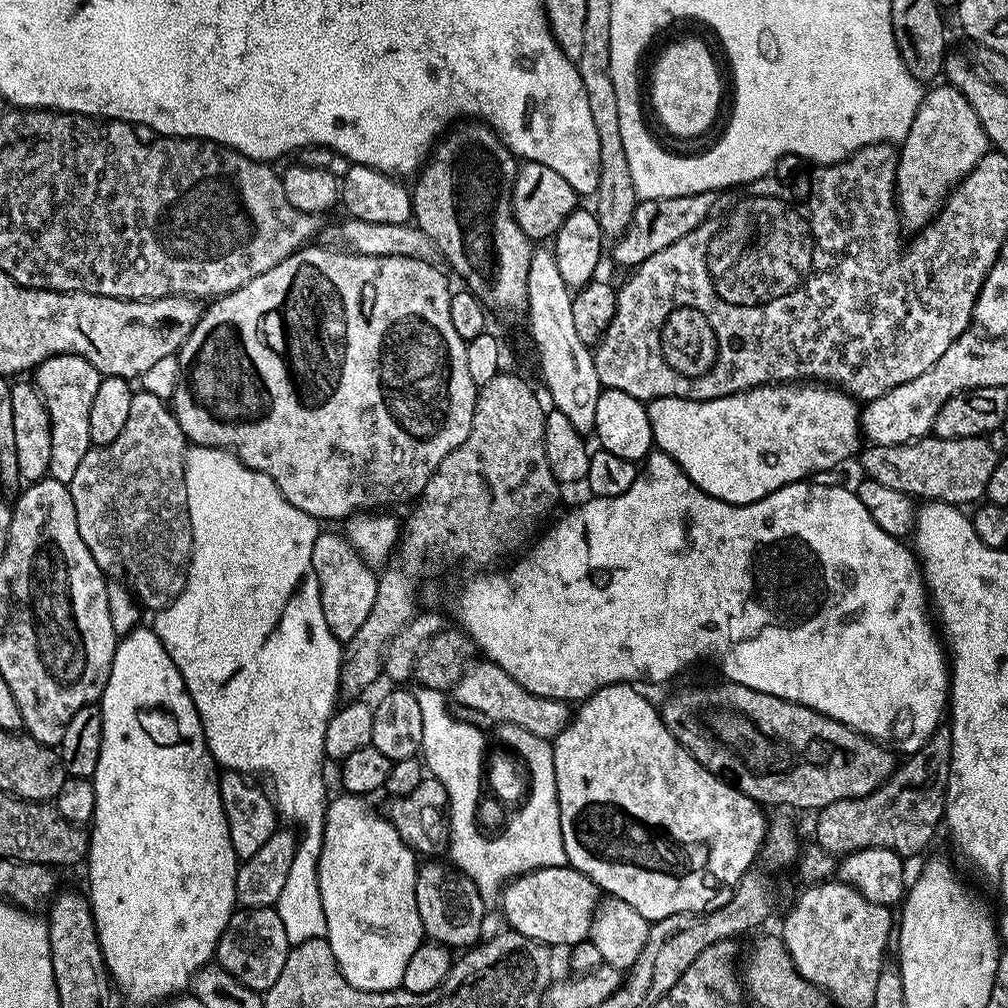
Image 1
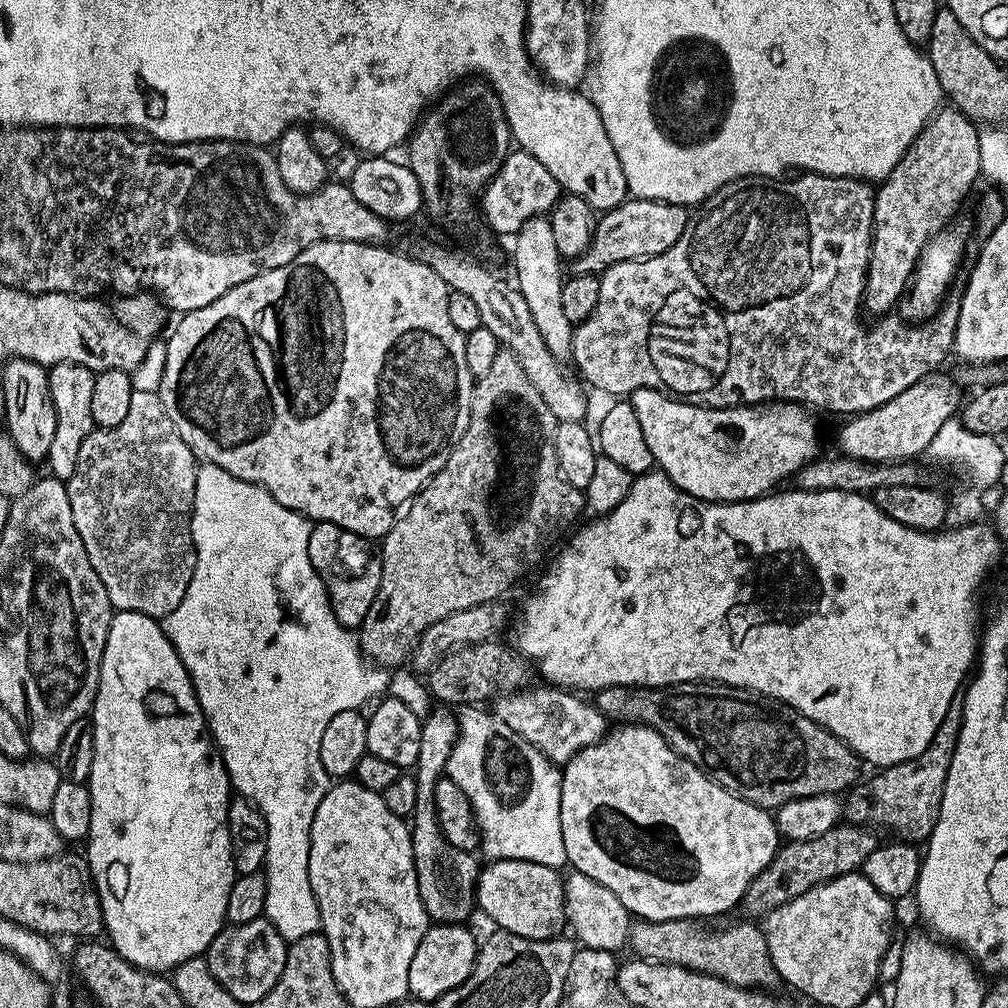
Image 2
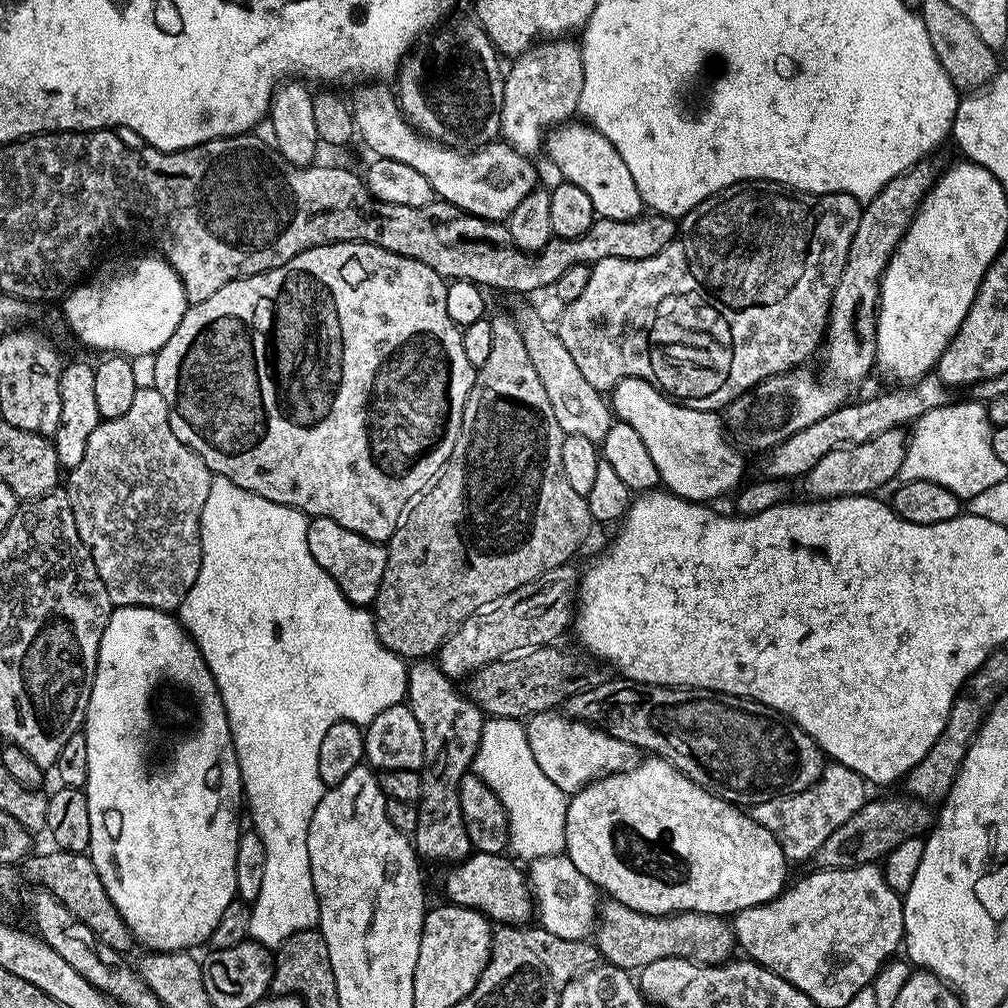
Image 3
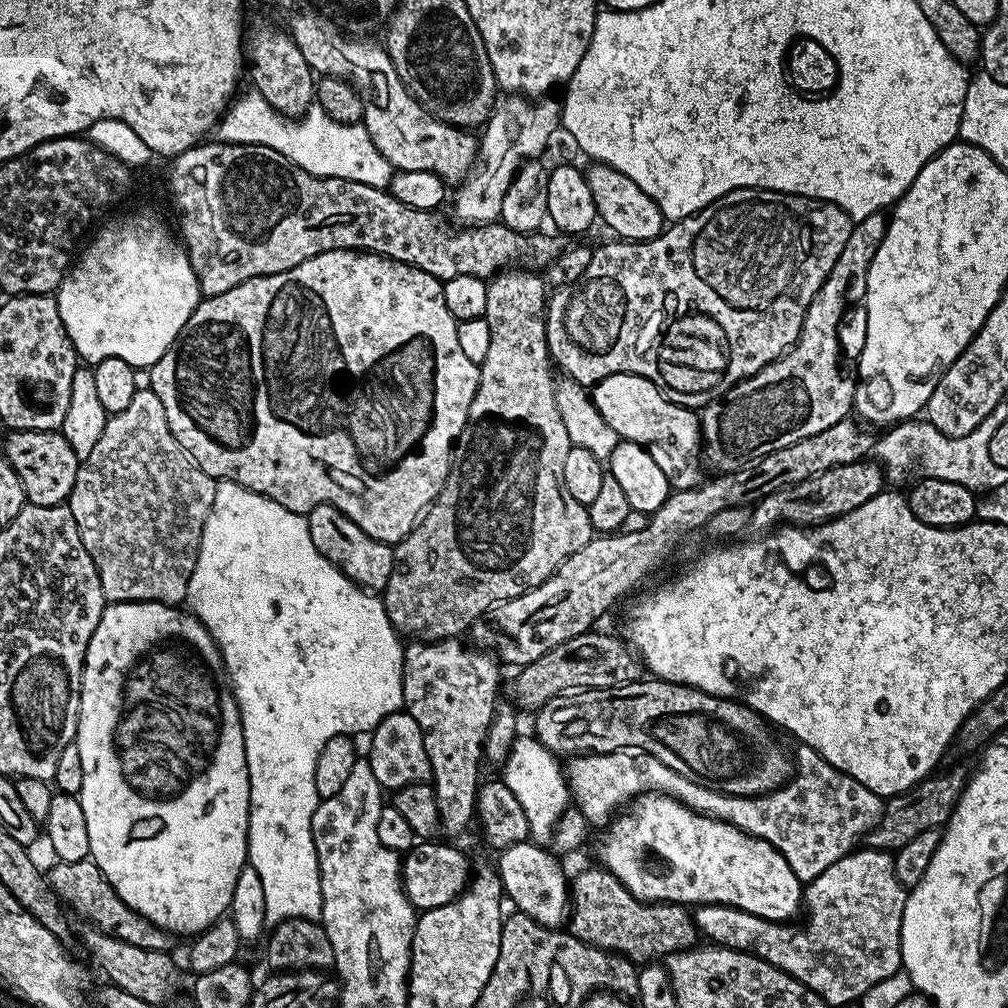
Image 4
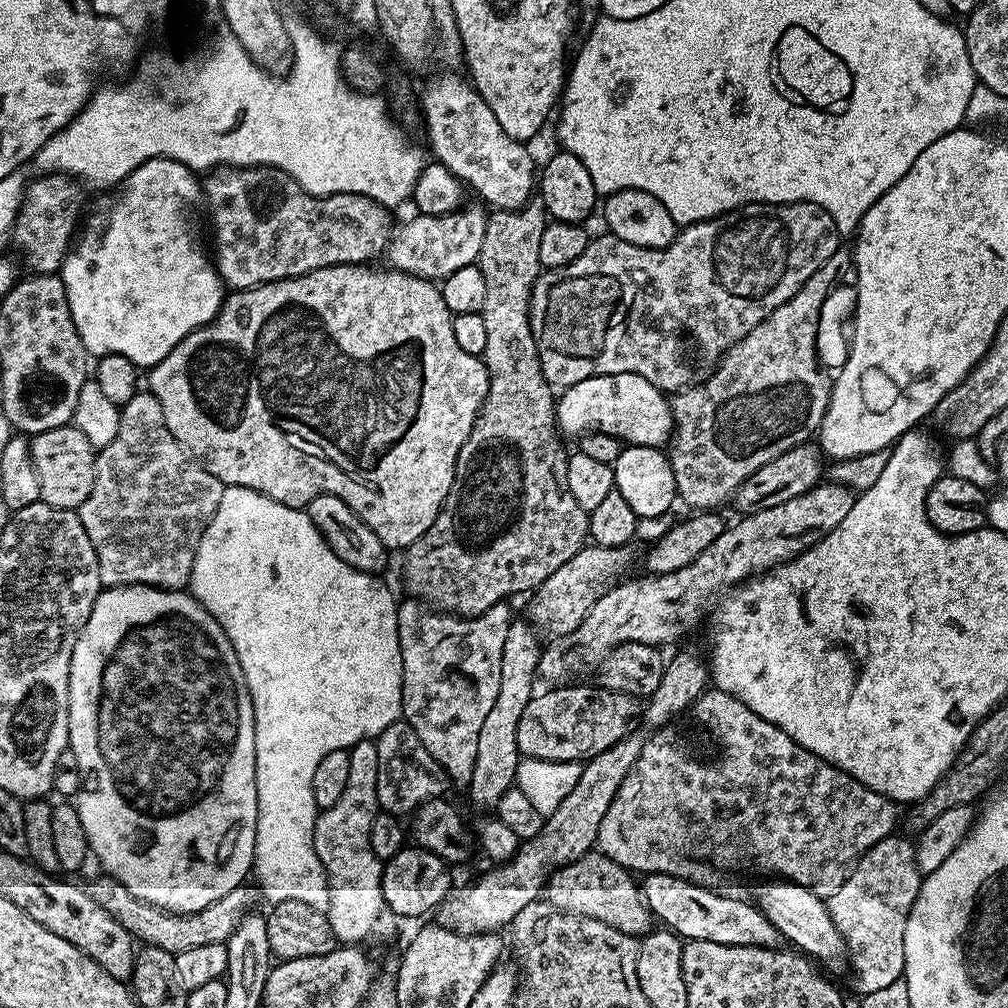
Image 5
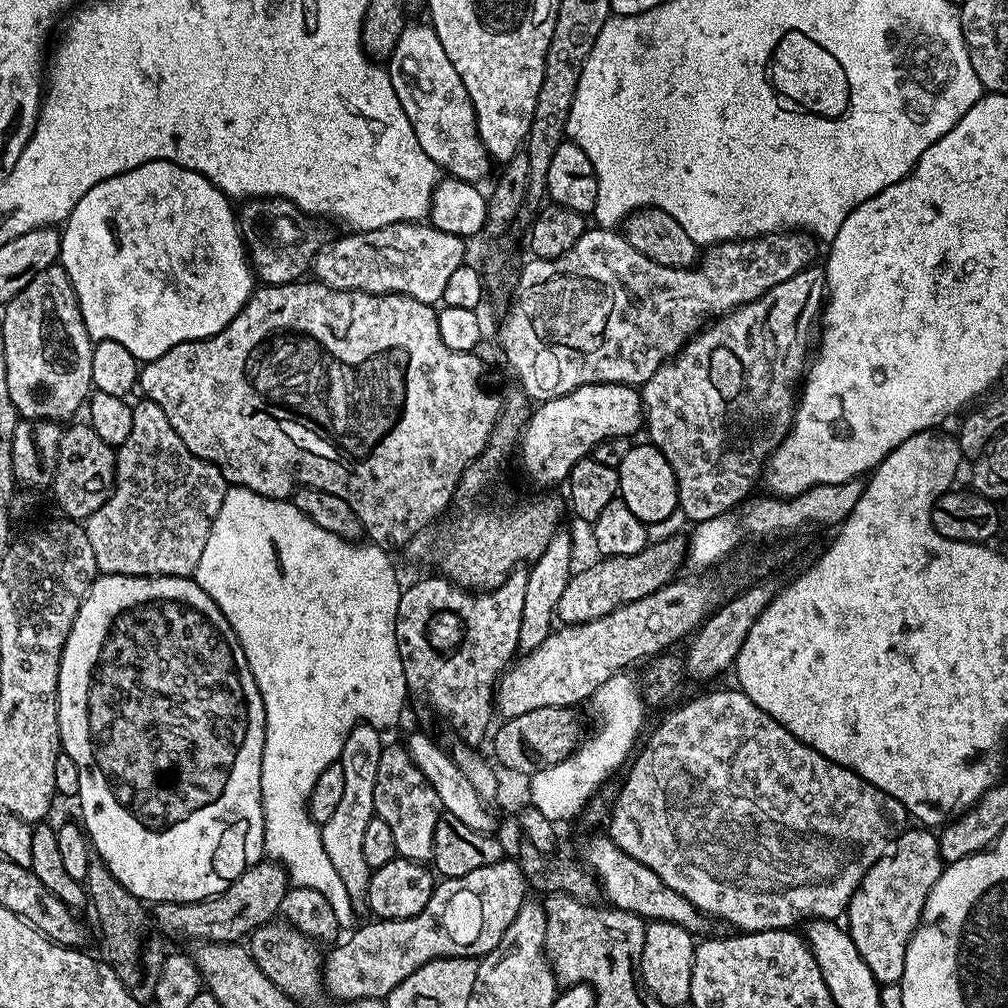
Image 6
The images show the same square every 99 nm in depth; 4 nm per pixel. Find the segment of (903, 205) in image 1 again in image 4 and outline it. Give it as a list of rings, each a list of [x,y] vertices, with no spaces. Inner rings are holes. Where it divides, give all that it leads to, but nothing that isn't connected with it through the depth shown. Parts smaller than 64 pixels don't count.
[[[880,214],[855,221],[834,270],[806,310],[796,345],[758,374],[738,382],[725,396],[704,405],[698,416],[702,456],[716,470],[745,468],[782,446],[794,446],[810,434],[822,434],[822,430],[849,419],[856,402],[856,380],[840,373],[840,319],[851,300],[863,301],[870,262],[887,229],[888,221]]]

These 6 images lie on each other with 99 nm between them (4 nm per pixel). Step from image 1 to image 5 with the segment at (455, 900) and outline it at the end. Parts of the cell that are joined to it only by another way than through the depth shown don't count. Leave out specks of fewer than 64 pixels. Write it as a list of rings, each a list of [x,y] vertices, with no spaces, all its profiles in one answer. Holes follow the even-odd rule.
[[[404,598],[399,601],[398,646],[402,654],[402,716],[408,725],[422,738],[422,746],[448,773],[453,785],[466,786],[474,774],[474,761],[478,759],[478,734],[482,731],[482,722],[498,698],[498,678],[502,678],[502,645],[506,643],[506,634],[512,625],[514,613],[507,603],[490,606],[480,616],[454,616],[438,612],[427,604],[415,599]]]

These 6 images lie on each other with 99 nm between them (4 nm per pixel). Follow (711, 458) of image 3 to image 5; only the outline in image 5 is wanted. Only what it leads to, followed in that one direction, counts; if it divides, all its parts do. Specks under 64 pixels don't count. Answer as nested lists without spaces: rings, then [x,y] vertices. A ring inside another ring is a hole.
[[[633,372],[582,378],[582,382],[563,389],[556,400],[554,424],[561,437],[573,436],[573,438],[579,438],[587,436],[590,432],[601,432],[607,436],[613,436],[615,440],[619,440],[628,446],[637,444],[638,446],[650,446],[651,448],[660,448],[667,445],[673,430],[672,409],[665,393],[654,387],[650,382],[646,382],[646,378],[642,378]]]

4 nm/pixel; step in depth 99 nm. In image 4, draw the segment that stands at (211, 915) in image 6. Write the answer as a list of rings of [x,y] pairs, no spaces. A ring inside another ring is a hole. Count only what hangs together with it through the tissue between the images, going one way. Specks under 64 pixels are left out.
[[[90,858],[78,862],[56,862],[52,869],[47,869],[46,879],[53,892],[61,901],[73,904],[82,915],[88,919],[87,923],[93,928],[100,928],[106,934],[114,938],[120,938],[122,942],[130,942],[130,946],[138,946],[142,950],[158,950],[171,953],[172,947],[178,943],[177,937],[171,932],[162,930],[150,922],[150,918],[142,918],[110,886],[110,882],[102,874],[102,870]]]

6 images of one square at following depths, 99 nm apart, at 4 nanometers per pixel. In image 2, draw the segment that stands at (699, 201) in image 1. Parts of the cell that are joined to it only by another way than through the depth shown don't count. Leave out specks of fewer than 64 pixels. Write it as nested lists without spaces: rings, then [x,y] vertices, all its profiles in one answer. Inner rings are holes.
[[[629,198],[617,208],[603,213],[597,219],[596,229],[590,238],[590,246],[581,256],[571,257],[571,275],[586,276],[589,274],[603,274],[610,266],[627,260],[644,260],[648,256],[657,256],[678,238],[688,228],[690,223],[689,209],[683,204],[671,204],[665,200],[638,200]]]

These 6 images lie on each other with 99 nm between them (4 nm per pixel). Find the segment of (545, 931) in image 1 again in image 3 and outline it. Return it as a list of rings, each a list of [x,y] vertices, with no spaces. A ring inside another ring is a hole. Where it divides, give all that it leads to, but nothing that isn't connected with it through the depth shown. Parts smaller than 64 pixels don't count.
[[[473,851],[471,856],[447,869],[444,892],[453,904],[464,908],[477,908],[489,920],[500,926],[524,926],[534,916],[534,889],[522,867],[515,868],[504,854],[486,854]]]

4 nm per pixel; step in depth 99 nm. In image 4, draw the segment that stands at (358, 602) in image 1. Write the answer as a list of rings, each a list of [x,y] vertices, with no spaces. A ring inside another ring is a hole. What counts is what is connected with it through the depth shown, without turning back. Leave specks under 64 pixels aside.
[[[329,504],[314,506],[314,510],[306,513],[306,519],[310,538],[314,538],[314,546],[318,546],[326,559],[334,562],[334,566],[338,566],[338,570],[342,570],[342,574],[346,574],[346,578],[353,580],[358,587],[366,588],[373,594],[383,593],[386,582],[390,582],[390,570],[394,566],[393,545],[370,538],[362,526],[350,522],[342,510]]]

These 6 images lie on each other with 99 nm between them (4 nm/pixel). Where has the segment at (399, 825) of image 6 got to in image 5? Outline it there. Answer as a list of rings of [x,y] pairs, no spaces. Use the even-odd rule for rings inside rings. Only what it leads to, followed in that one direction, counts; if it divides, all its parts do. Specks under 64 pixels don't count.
[[[395,720],[382,734],[375,737],[378,750],[378,778],[376,779],[376,802],[391,816],[408,818],[421,804],[443,797],[450,788],[448,773],[438,766],[438,762],[422,746],[422,738],[414,734],[407,720]]]

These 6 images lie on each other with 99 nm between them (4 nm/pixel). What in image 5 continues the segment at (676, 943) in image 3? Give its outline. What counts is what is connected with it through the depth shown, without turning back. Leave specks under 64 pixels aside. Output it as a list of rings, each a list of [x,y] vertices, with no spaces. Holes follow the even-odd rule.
[[[591,850],[576,861],[568,865],[562,865],[550,877],[546,885],[546,899],[560,912],[570,912],[577,916],[592,918],[598,922],[604,922],[606,926],[614,926],[614,930],[622,930],[622,934],[630,934],[637,938],[643,938],[653,931],[654,917],[648,904],[644,901],[644,893],[641,885],[634,881],[633,873],[623,868],[618,862],[604,855],[599,850]]]

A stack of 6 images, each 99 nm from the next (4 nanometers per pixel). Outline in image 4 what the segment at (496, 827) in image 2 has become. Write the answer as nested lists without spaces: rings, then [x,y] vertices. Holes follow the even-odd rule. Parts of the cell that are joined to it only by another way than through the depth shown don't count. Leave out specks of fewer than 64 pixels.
[[[520,734],[512,743],[510,754],[502,765],[503,782],[510,786],[510,791],[514,793],[514,798],[518,798],[518,803],[526,814],[529,837],[541,846],[551,841],[561,811],[570,804],[568,781],[562,775],[561,765],[558,766],[554,760],[557,759],[554,759],[553,753],[545,750],[535,735]]]

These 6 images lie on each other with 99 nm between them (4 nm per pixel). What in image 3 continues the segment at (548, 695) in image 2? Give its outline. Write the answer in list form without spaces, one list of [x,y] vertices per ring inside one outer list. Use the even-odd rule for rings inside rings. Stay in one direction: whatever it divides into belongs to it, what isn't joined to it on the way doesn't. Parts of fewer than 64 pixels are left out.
[[[556,710],[540,712],[529,717],[526,722],[526,731],[536,768],[542,770],[544,779],[550,781],[552,785],[558,786],[562,794],[575,794],[585,785],[602,776],[628,772],[640,764],[642,759],[642,750],[634,746],[633,743],[622,742],[621,739],[614,738],[613,735],[589,724],[587,721],[574,720]]]

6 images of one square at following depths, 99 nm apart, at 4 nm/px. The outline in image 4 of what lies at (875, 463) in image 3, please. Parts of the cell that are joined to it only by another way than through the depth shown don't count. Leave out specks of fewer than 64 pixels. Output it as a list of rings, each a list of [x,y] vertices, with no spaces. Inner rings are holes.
[[[865,458],[852,464],[839,464],[817,476],[793,484],[791,488],[780,488],[774,494],[763,496],[752,509],[751,527],[772,530],[777,526],[811,526],[824,524],[850,510],[858,510],[862,502],[870,502],[885,487],[886,475],[880,464]]]

